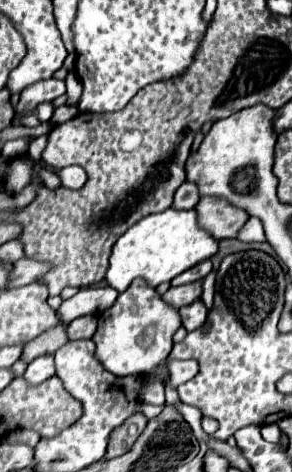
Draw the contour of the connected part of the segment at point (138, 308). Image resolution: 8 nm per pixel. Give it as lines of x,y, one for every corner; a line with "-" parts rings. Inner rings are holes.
136,278
128,290
118,294
114,306
98,316
98,330
94,334
96,358
114,376
148,374
166,360
172,350
172,336
180,326
178,310
166,304
156,288
148,286
144,278

